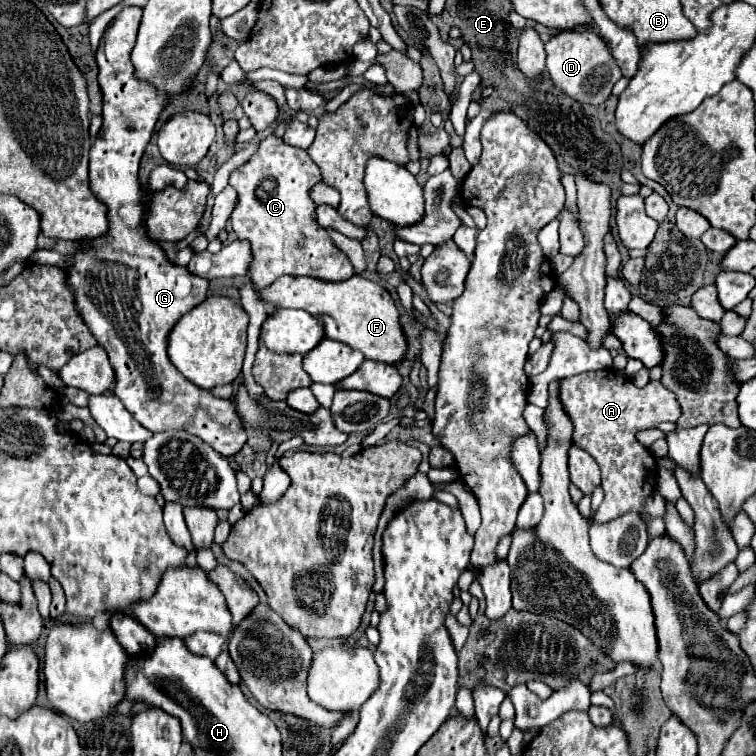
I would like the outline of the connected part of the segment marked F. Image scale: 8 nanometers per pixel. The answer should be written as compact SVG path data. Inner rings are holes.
M280 276L272 286L258 292L264 304L274 308L302 308L312 316L320 316L326 336L362 350L368 360L398 364L404 360L408 342L400 324L400 312L390 292L364 276L352 276L344 282L324 282L308 276Z

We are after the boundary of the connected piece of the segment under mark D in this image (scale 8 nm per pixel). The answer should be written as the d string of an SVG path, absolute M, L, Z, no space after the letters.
M588 30L576 32L558 32L546 44L546 72L568 98L574 98L578 104L600 106L608 100L612 86L620 80L620 68L614 58L608 54L608 48L598 38L598 34Z

